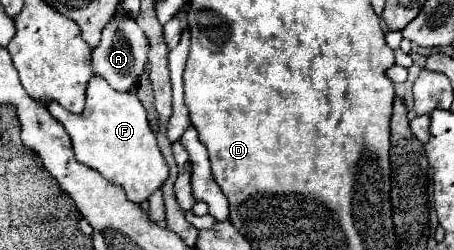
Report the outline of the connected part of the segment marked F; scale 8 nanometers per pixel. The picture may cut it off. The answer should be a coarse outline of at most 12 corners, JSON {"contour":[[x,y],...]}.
{"contour":[[94,76],[86,108],[48,112],[76,160],[134,204],[166,182],[146,110]]}

